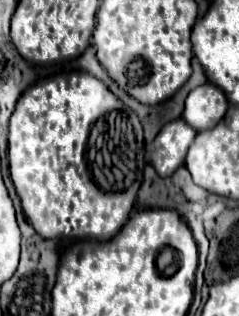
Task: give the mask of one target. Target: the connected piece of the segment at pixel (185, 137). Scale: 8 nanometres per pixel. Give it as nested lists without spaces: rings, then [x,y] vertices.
[[[183,119],[167,123],[157,133],[151,149],[151,165],[159,177],[171,177],[183,165],[195,135],[195,129],[191,129]]]

